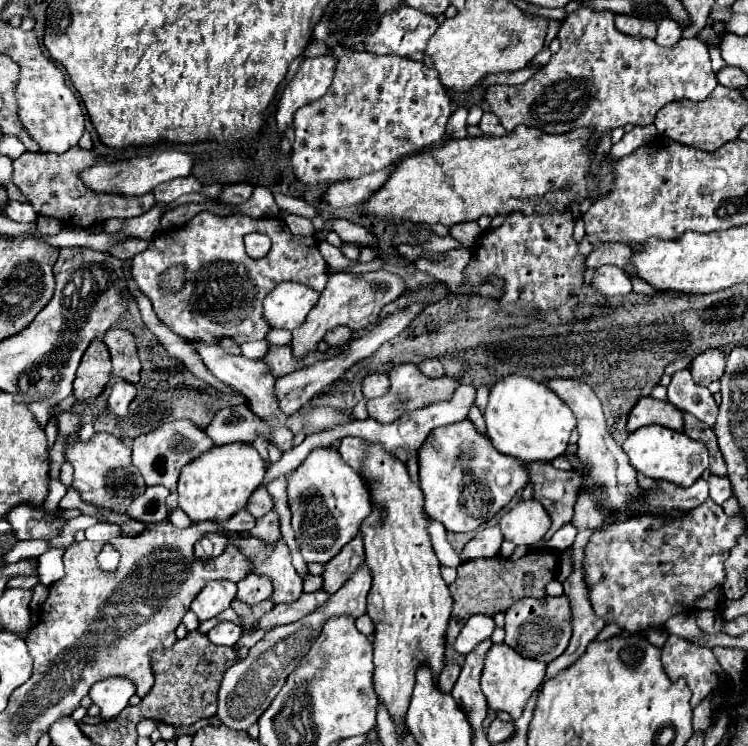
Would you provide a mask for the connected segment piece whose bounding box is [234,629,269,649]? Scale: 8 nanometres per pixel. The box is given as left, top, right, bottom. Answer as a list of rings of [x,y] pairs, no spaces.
[[[259,629],[252,634],[243,634],[240,640],[234,646],[235,649],[248,647],[253,647],[259,640],[261,640],[265,634],[268,632],[268,629]]]

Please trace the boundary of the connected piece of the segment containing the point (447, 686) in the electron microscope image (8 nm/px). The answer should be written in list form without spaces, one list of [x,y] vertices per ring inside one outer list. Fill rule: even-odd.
[[[445,662],[443,670],[441,670],[441,674],[439,674],[439,680],[437,680],[439,688],[445,690],[445,692],[451,692],[451,688],[453,688],[453,684],[455,684],[459,672],[461,672],[461,668],[459,668],[457,664],[453,664],[453,662]]]

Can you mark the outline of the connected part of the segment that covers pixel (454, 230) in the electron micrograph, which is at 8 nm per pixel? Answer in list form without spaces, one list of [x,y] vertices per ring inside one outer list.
[[[465,222],[465,224],[457,224],[451,226],[451,236],[461,242],[461,244],[473,244],[479,236],[481,236],[481,228],[477,222]]]

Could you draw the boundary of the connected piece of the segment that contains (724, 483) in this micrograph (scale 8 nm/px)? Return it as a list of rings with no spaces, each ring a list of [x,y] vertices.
[[[711,474],[707,482],[709,482],[709,496],[717,504],[723,504],[731,496],[731,482],[727,478],[717,478]]]

